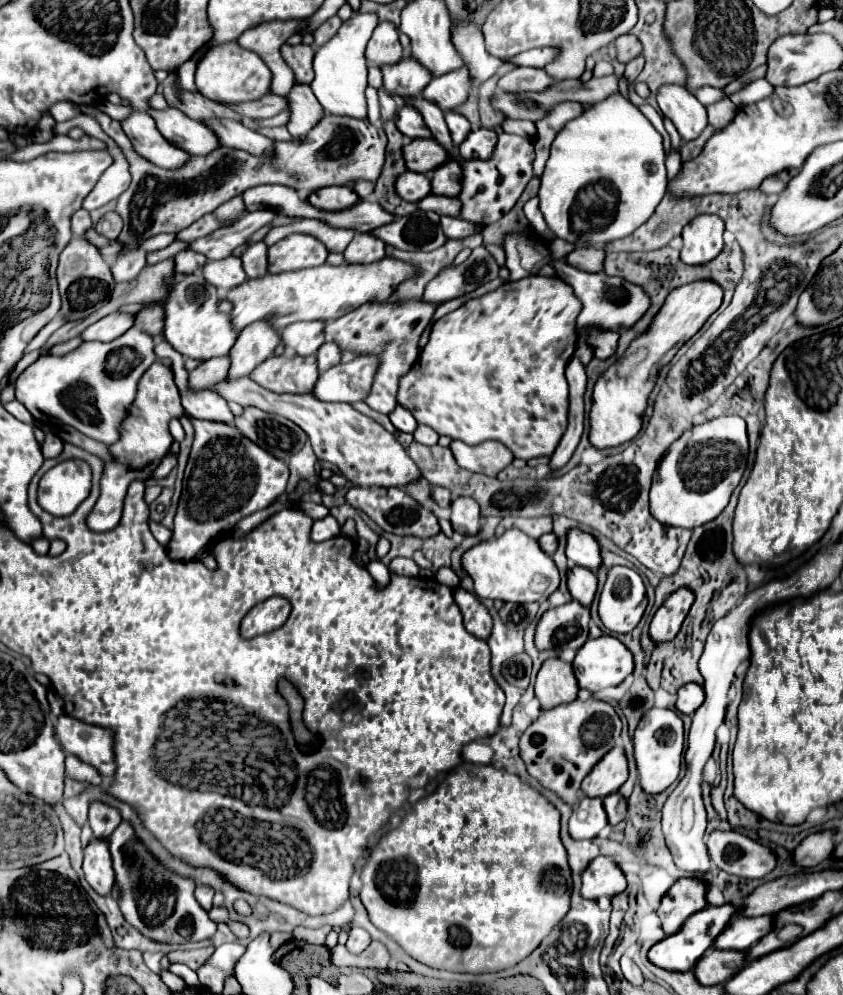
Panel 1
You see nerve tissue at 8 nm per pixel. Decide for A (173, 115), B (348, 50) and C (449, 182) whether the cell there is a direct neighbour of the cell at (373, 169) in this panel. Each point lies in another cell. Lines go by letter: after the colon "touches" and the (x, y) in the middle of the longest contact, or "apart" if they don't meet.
A: touches (206, 154)
B: touches (346, 115)
C: apart

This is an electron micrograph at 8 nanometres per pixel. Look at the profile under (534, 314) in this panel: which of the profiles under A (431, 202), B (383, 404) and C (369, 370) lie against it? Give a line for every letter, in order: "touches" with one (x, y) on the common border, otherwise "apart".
A: apart
B: touches (401, 379)
C: apart

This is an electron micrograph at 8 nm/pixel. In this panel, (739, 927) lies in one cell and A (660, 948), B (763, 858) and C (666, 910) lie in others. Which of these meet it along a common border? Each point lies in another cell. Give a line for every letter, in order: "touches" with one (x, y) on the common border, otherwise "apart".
A: touches (722, 931)
B: apart
C: apart

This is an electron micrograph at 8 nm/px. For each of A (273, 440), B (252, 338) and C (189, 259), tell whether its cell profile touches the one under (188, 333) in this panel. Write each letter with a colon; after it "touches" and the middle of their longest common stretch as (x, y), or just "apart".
A: apart
B: touches (233, 343)
C: touches (192, 272)

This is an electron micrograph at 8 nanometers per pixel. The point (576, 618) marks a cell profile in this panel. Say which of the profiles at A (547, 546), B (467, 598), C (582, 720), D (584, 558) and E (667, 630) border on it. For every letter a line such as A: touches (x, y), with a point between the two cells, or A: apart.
A: apart
B: apart
C: apart
D: apart
E: apart

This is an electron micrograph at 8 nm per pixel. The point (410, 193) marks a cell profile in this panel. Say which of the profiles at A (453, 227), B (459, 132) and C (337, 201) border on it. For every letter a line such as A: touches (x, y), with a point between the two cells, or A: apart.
A: apart
B: apart
C: apart

